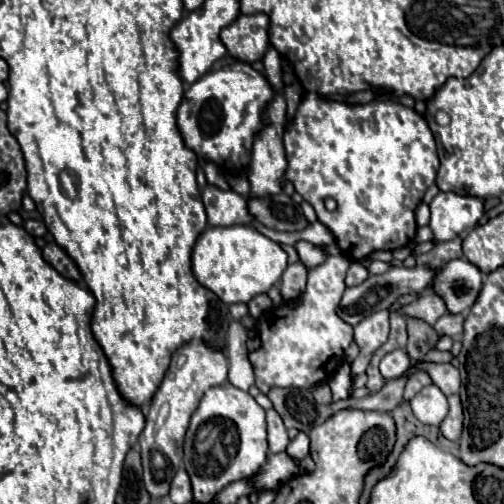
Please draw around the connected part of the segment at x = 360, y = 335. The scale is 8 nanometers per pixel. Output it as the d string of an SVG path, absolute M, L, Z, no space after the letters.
M381 310L377 314L371 314L355 326L355 342L361 348L361 352L351 364L353 378L359 372L365 372L365 368L371 362L373 352L377 348L381 348L387 338L389 338L389 310Z

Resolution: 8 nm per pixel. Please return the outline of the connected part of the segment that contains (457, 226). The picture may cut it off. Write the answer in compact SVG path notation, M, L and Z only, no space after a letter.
M439 192L431 208L431 230L435 240L453 240L459 234L471 230L483 216L483 200L477 196L463 196L455 192Z

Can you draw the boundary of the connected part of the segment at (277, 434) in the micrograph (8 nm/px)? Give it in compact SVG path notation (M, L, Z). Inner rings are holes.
M273 408L267 410L267 432L269 432L269 452L273 454L283 452L289 444L289 436L287 436L287 428L283 426L283 420Z

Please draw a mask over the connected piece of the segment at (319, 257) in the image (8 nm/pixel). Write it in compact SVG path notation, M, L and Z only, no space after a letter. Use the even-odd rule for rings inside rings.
M299 240L295 244L295 250L299 254L299 262L303 266L307 266L309 270L317 268L317 264L323 264L327 260L327 252L323 248L319 248L319 246L311 244L311 242L305 242L305 240Z

